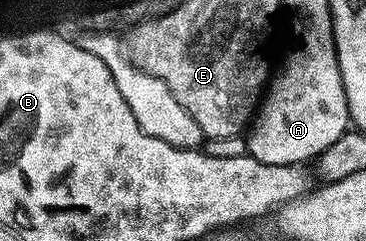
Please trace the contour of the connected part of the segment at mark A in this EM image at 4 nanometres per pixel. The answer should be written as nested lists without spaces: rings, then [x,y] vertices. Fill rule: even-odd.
[[[333,41],[294,46],[287,52],[278,75],[269,79],[245,135],[245,149],[251,158],[264,164],[306,164],[309,158],[310,161],[317,159],[324,148],[328,148],[328,144],[336,144],[336,140],[340,140],[350,125],[346,93],[342,88],[338,54]]]

